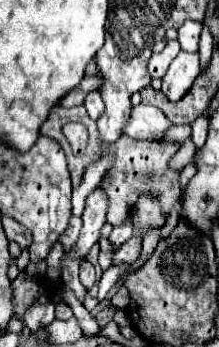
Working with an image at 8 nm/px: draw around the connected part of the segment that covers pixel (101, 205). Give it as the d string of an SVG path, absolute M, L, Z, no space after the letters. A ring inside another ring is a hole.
M91 192L87 196L87 204L85 204L85 212L83 212L81 234L67 254L71 260L79 260L79 258L87 256L89 248L99 240L101 226L105 224L105 214L107 214L107 200L99 192Z

